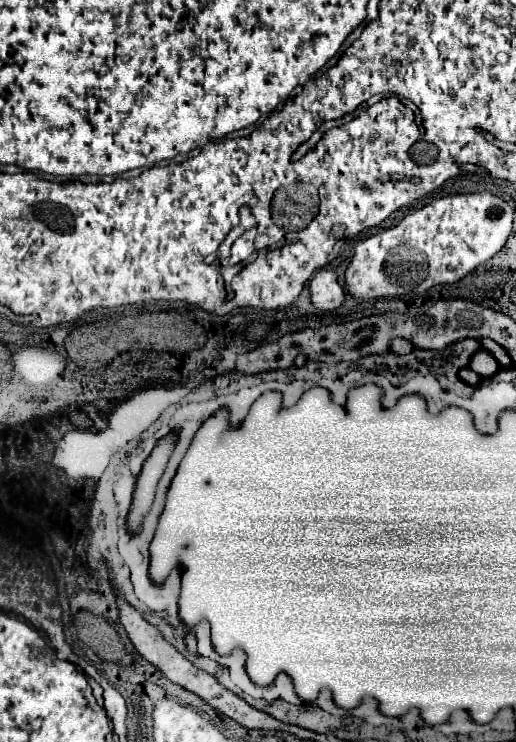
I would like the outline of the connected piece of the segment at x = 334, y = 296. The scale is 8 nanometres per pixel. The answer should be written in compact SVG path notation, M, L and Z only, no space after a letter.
M320 269L314 275L314 279L310 281L310 293L312 303L322 311L334 311L346 299L346 291L338 283L338 275L332 269Z

